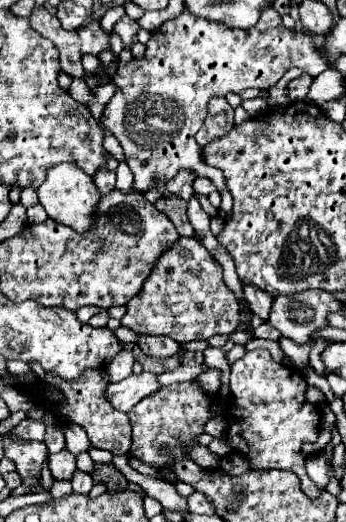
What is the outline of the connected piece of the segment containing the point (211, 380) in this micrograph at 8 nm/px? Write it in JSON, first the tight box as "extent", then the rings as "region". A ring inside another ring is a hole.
{"extent":[198,369,221,395],"region":[[[210,369],[210,372],[198,376],[198,382],[200,382],[204,388],[208,388],[212,394],[216,395],[221,387],[220,375],[220,370]]]}

